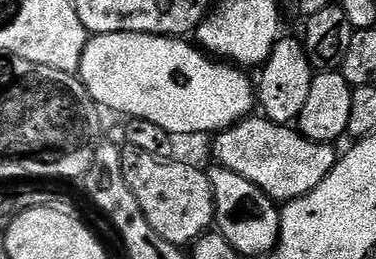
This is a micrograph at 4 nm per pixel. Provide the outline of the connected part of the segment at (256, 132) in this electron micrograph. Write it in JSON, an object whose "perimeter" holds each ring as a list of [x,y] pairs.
{"perimeter":[[[250,117],[241,120],[226,131],[220,132],[213,143],[213,155],[220,166],[231,169],[231,173],[239,173],[239,177],[247,177],[247,181],[255,181],[263,193],[267,193],[274,201],[288,201],[309,195],[323,177],[331,173],[339,158],[338,148],[332,143],[316,143],[289,125],[273,123],[264,117]]]}

